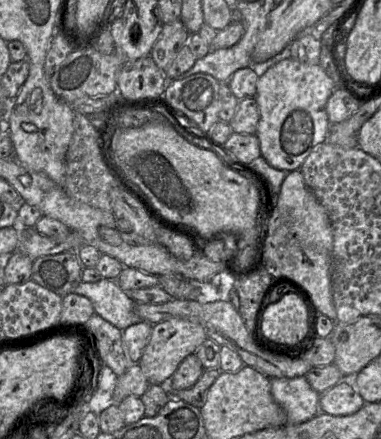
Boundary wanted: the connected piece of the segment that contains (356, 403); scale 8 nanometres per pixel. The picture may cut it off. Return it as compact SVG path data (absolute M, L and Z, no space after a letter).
M344 379L320 394L320 412L333 416L348 416L359 411L365 404L351 379Z

